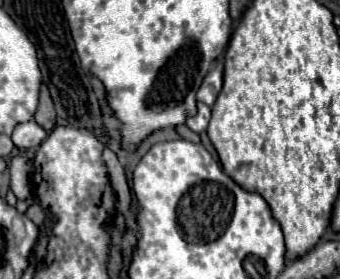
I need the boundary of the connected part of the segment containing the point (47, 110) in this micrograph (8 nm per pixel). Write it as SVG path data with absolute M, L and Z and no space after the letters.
M45 85L41 87L39 109L37 109L37 113L35 113L35 121L37 121L45 131L51 131L51 129L55 127L55 109L53 109L53 103L51 103L51 97L49 97L49 91L47 91Z

